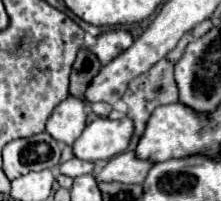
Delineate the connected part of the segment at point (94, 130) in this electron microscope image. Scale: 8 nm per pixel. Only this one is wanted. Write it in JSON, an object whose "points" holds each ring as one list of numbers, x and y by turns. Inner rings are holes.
{"points":[[98,117,86,125,84,133,74,141,74,155,84,161,110,161,116,153,124,153,130,145,134,123,128,117,118,121]]}

